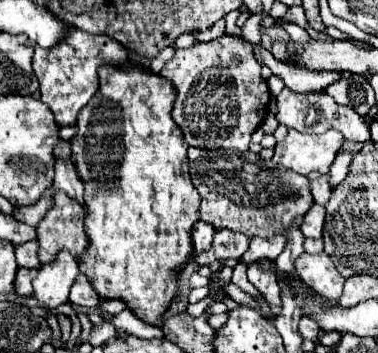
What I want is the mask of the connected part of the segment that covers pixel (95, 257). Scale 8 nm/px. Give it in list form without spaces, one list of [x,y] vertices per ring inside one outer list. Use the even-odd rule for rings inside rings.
[[[103,64],[99,68],[99,90],[79,112],[79,134],[71,140],[73,164],[85,184],[85,230],[91,240],[79,270],[89,278],[99,298],[121,298],[133,314],[149,324],[161,324],[161,316],[177,292],[177,272],[193,252],[191,228],[199,220],[199,192],[189,178],[187,144],[181,128],[171,120],[175,88],[169,80],[143,64]]]

